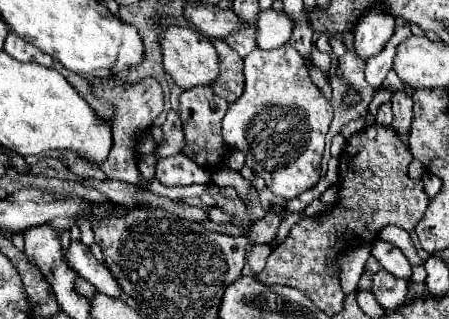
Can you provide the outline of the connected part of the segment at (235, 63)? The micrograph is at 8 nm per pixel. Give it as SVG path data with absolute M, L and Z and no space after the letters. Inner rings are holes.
M211 39L217 53L223 57L221 63L221 75L213 85L213 91L227 99L229 103L235 101L243 91L243 59L237 55L237 51L231 51L231 47L221 39Z

